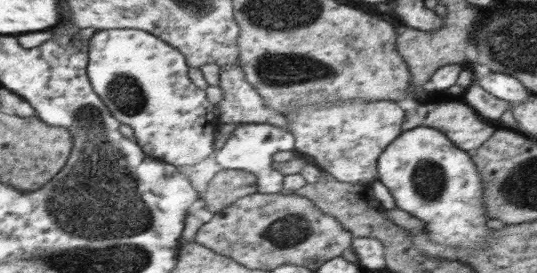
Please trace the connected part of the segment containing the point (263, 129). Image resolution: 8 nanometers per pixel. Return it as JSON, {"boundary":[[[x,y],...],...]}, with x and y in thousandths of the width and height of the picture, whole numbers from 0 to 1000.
{"boundary":[[[447,451],[432,476],[417,535],[399,553],[399,579],[413,619],[443,619],[475,641],[477,703],[488,711],[521,707],[525,645],[512,634],[508,597],[510,557],[546,549],[547,509],[540,480],[497,451]]]}

